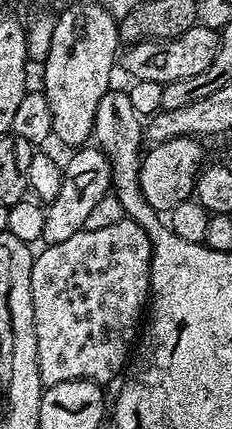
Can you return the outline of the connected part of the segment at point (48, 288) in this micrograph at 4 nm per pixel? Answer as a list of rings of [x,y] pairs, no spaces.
[[[125,218],[121,222],[113,222],[113,226],[105,226],[101,230],[89,230],[84,228],[82,232],[73,234],[73,238],[65,238],[65,242],[57,242],[56,244],[46,245],[42,249],[43,253],[38,253],[33,262],[33,270],[31,271],[31,285],[33,286],[33,322],[37,330],[37,370],[41,374],[41,382],[43,385],[56,384],[57,382],[73,382],[74,380],[92,380],[93,383],[100,386],[107,386],[110,380],[118,381],[120,379],[119,371],[126,369],[129,364],[129,357],[132,355],[133,349],[137,344],[137,337],[141,332],[141,321],[145,316],[145,309],[149,304],[149,297],[151,295],[151,243],[149,242],[149,234],[143,229],[142,223],[135,218]]]

